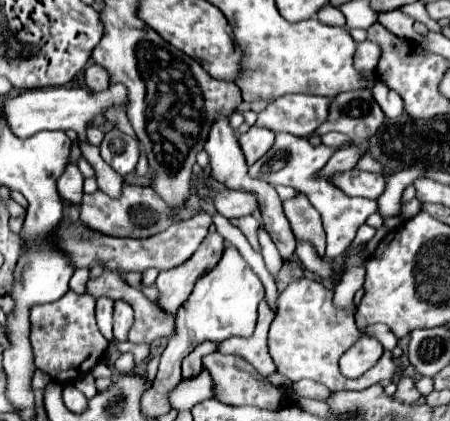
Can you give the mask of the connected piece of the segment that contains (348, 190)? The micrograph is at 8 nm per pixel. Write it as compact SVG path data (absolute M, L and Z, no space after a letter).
M350 169L342 175L336 175L334 185L338 189L342 189L346 195L352 195L352 197L378 199L386 189L386 179L382 175Z

